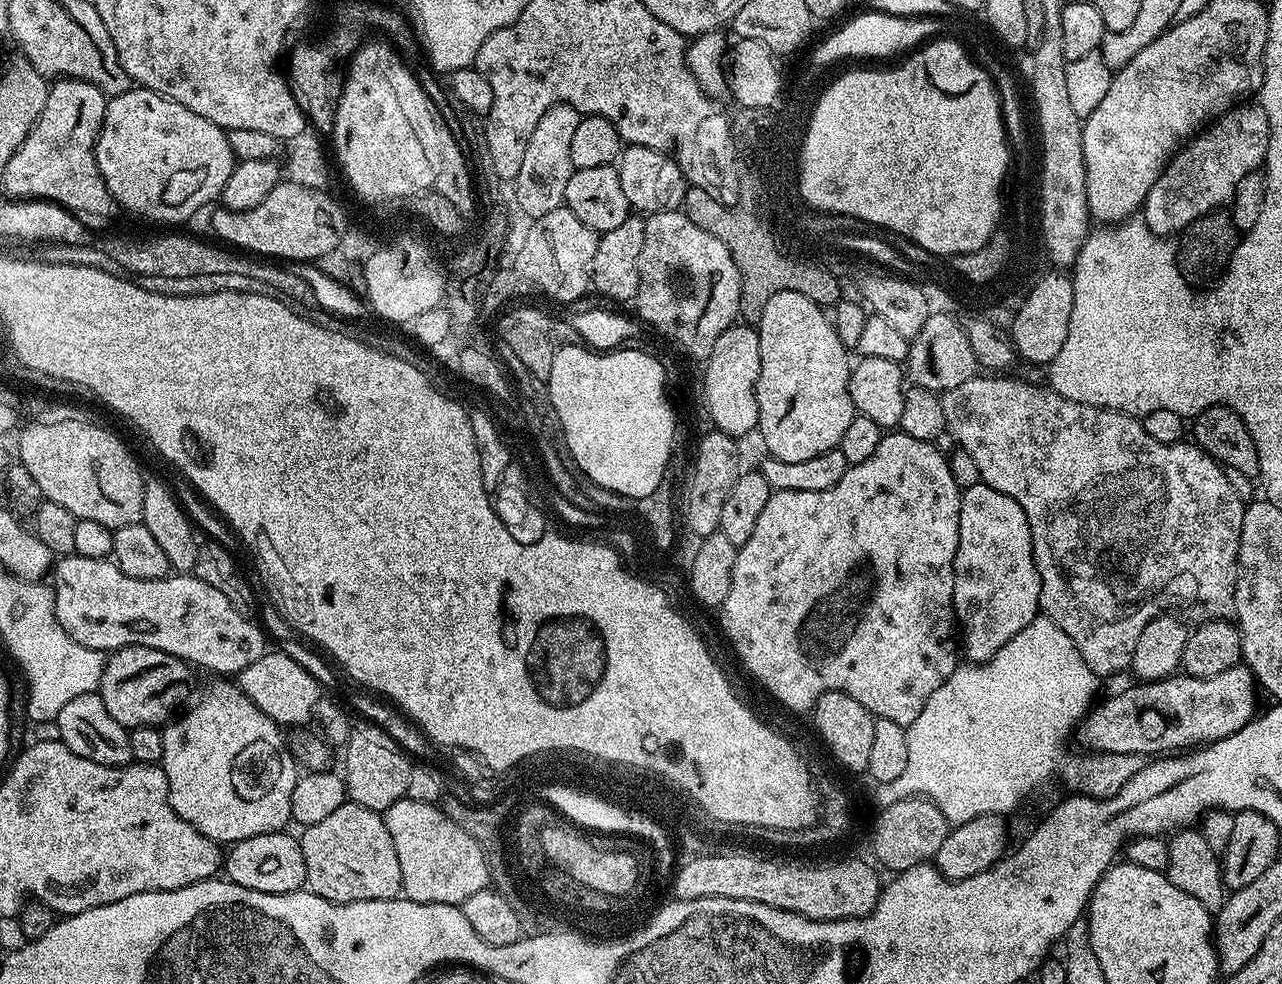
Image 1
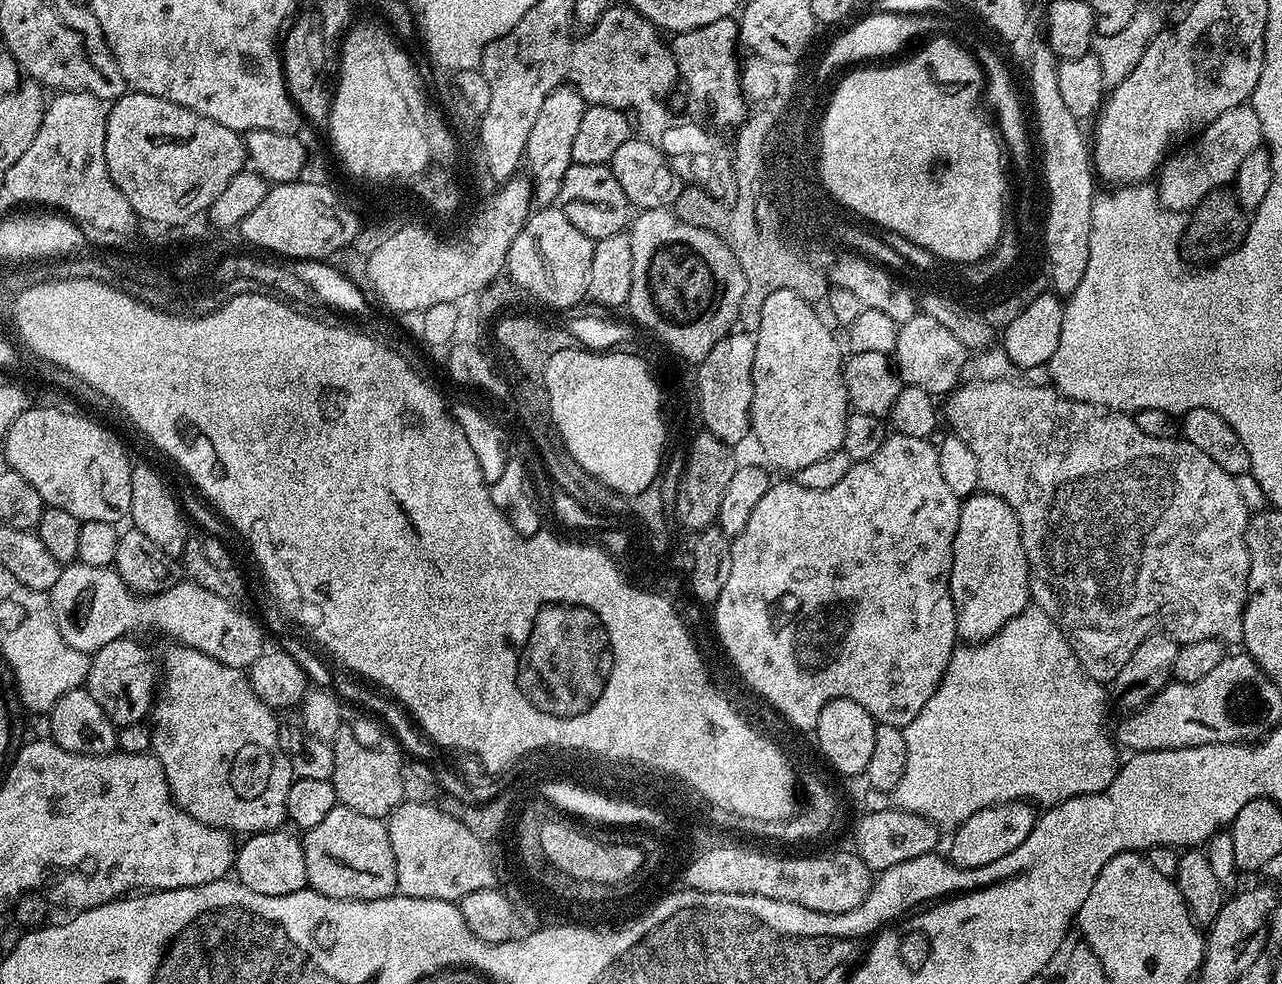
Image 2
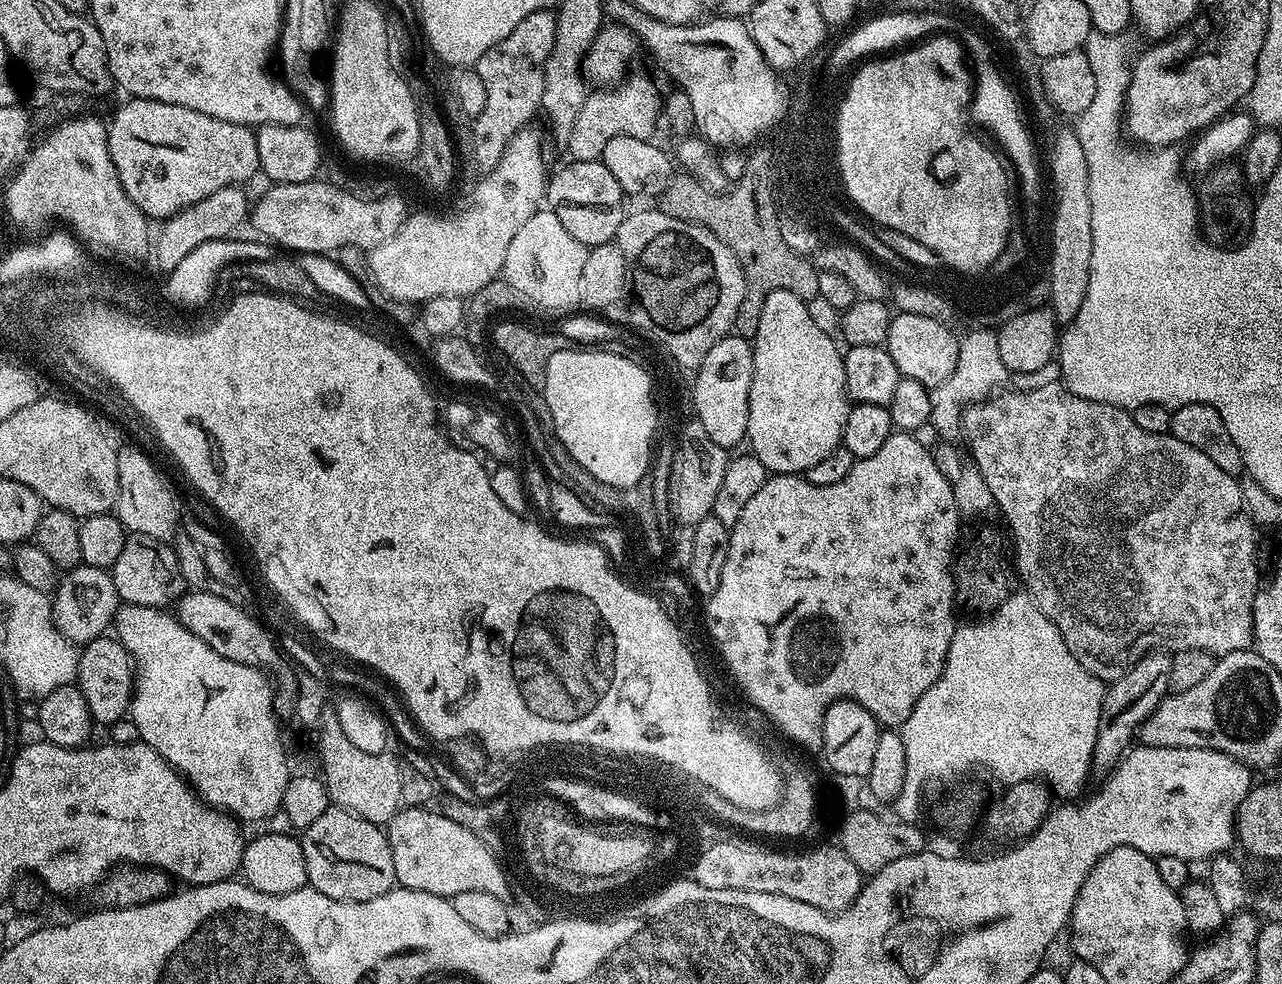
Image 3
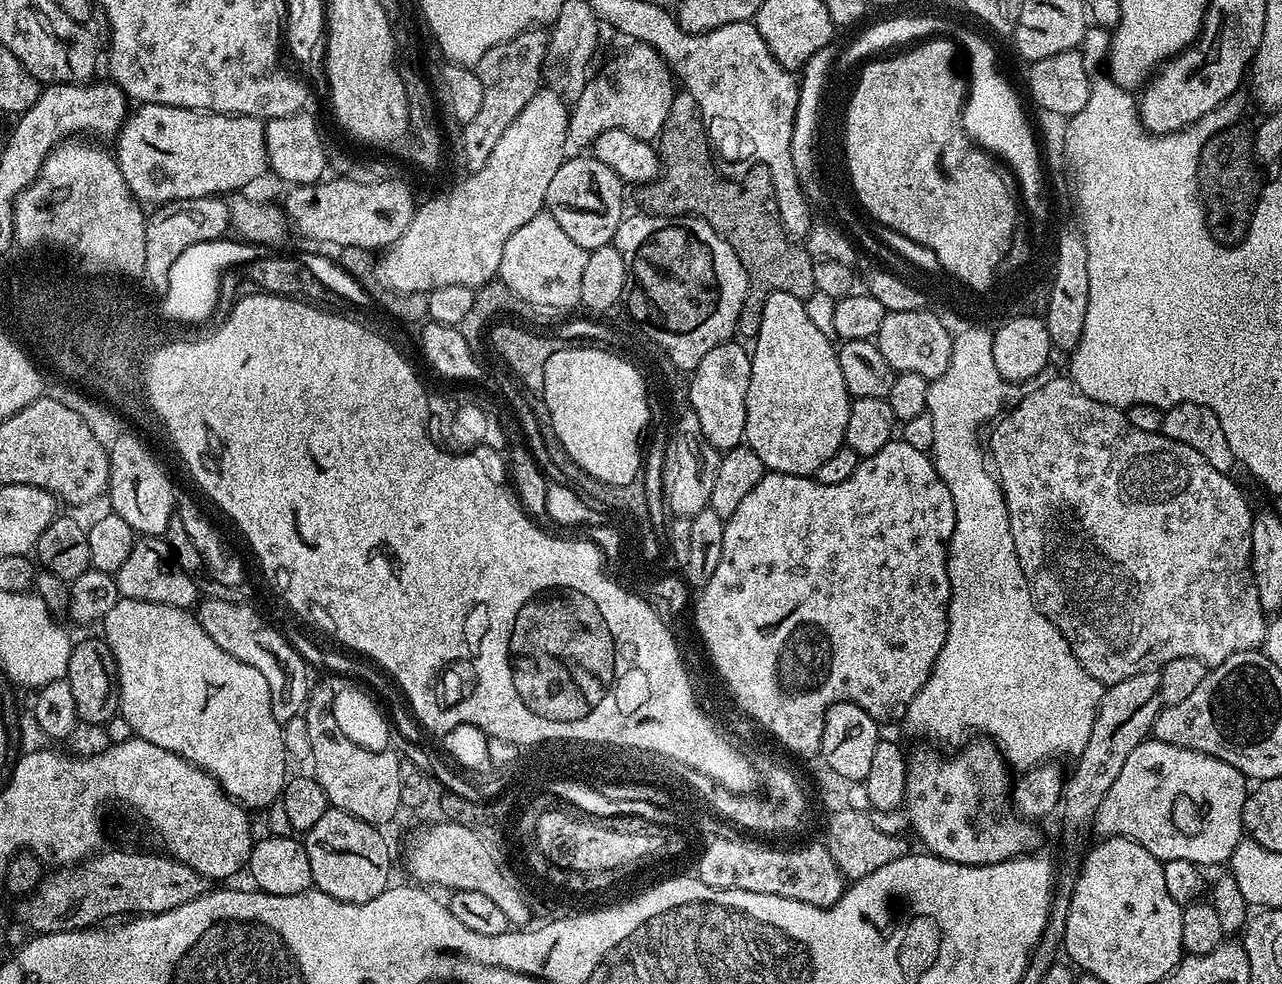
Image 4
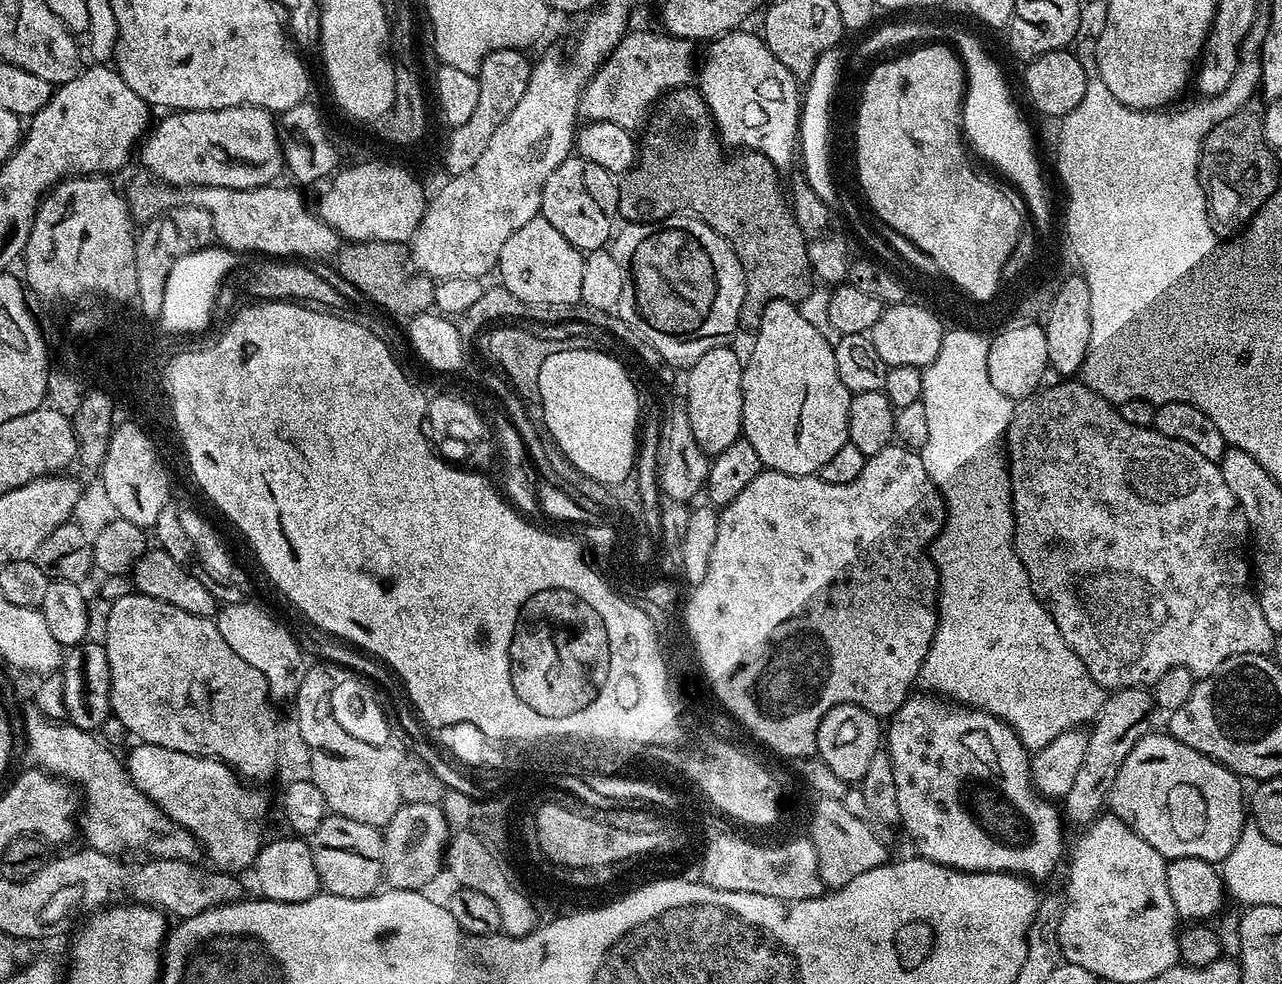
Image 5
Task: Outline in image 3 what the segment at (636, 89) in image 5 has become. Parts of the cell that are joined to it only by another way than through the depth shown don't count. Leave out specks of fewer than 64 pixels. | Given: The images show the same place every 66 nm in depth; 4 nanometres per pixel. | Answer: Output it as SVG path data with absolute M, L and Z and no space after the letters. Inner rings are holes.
M642 72L629 73L624 81L614 87L598 88L591 91L582 104L581 113L571 127L570 138L566 142L569 157L578 161L601 159L606 143L614 137L651 139L658 120L662 116L662 96L654 83Z

